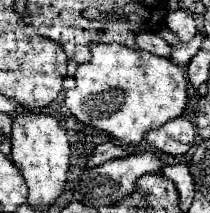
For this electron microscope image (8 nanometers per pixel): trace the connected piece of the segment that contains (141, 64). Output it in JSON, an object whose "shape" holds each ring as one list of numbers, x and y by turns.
{"shape":[[102,42,90,44,90,54,90,62,76,70,76,88,64,94,66,106,80,122,112,134,122,144,138,144,148,130,184,114,188,80,172,58]]}

